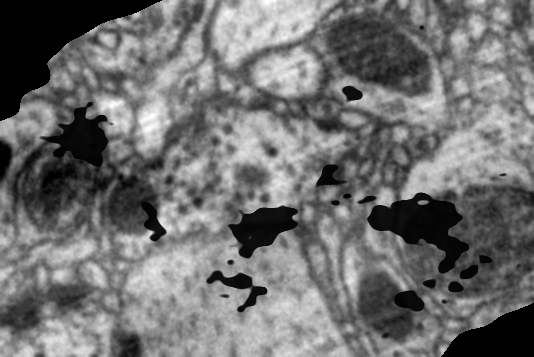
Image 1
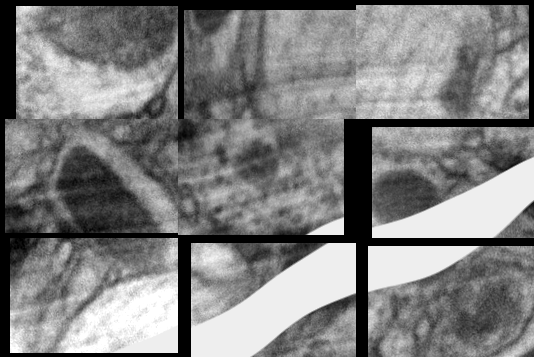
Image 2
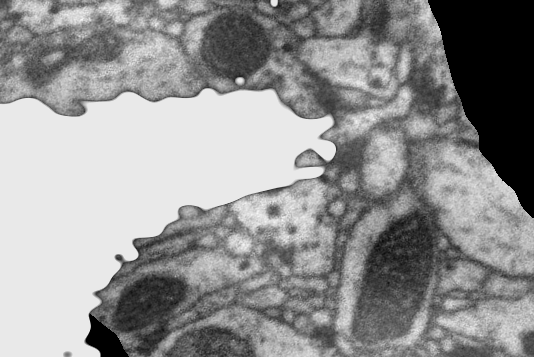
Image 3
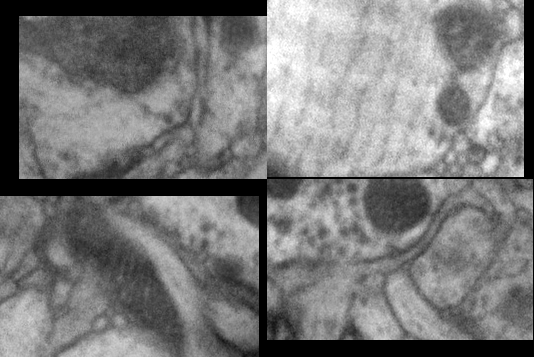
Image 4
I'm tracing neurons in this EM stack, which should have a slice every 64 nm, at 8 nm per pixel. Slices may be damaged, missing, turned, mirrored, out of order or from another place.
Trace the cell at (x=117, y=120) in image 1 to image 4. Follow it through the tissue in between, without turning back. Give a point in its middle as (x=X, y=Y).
(x=371, y=319)

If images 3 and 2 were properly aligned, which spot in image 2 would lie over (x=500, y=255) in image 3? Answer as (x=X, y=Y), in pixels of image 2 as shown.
(x=87, y=323)

